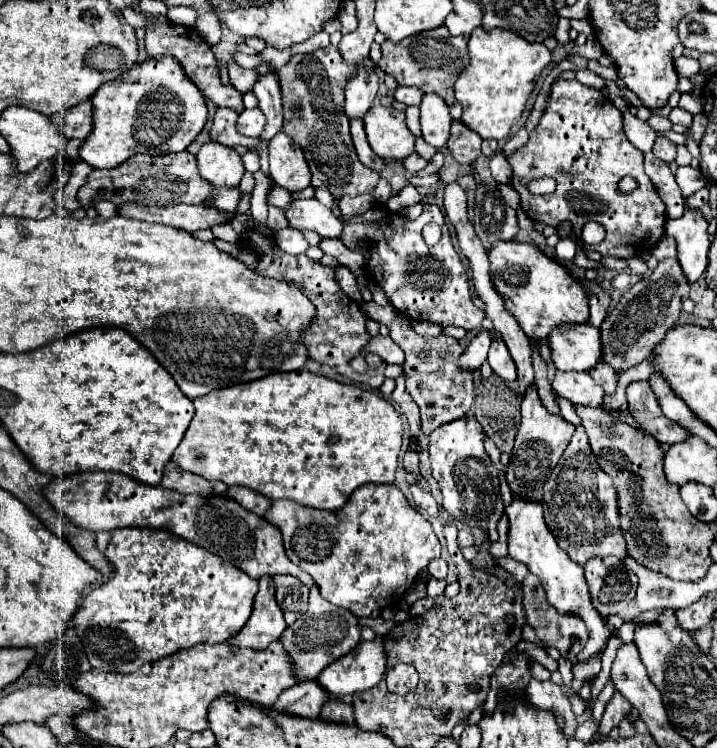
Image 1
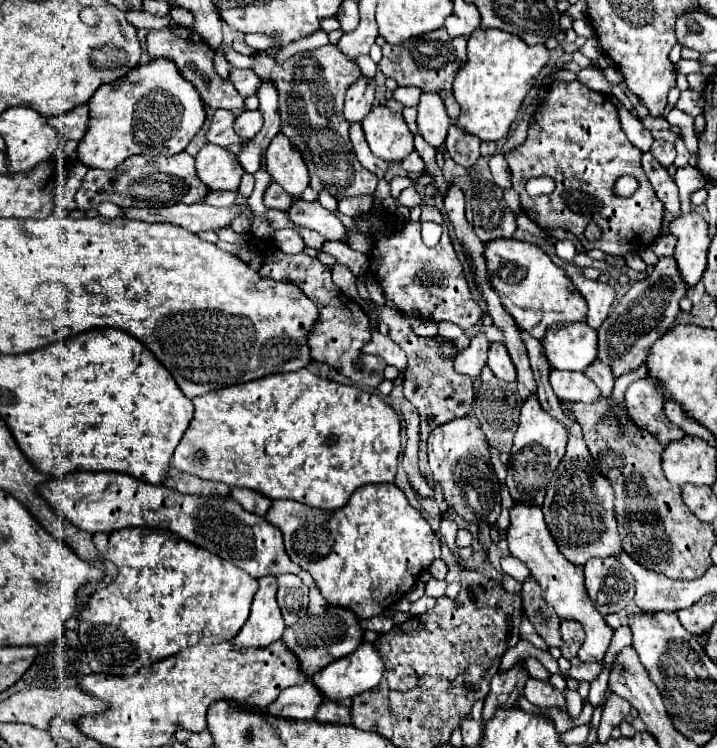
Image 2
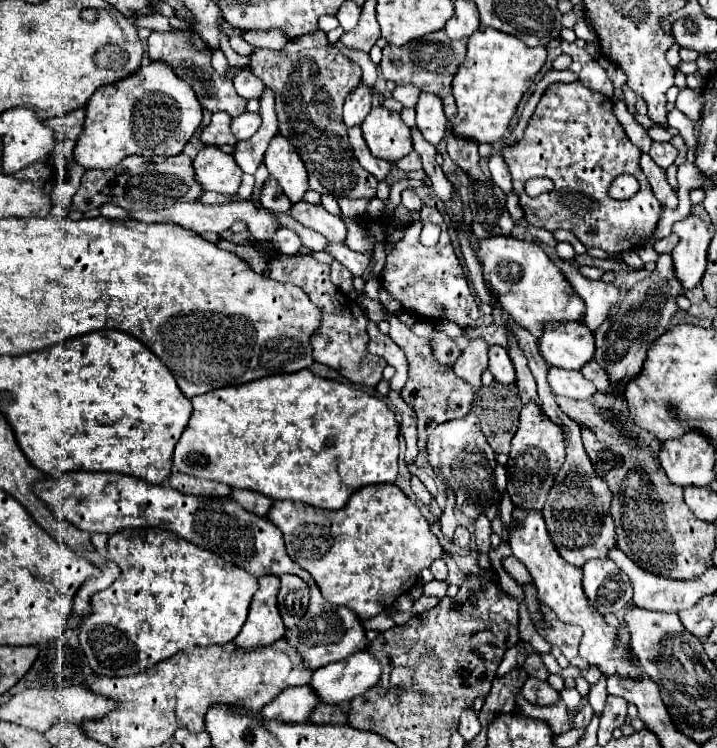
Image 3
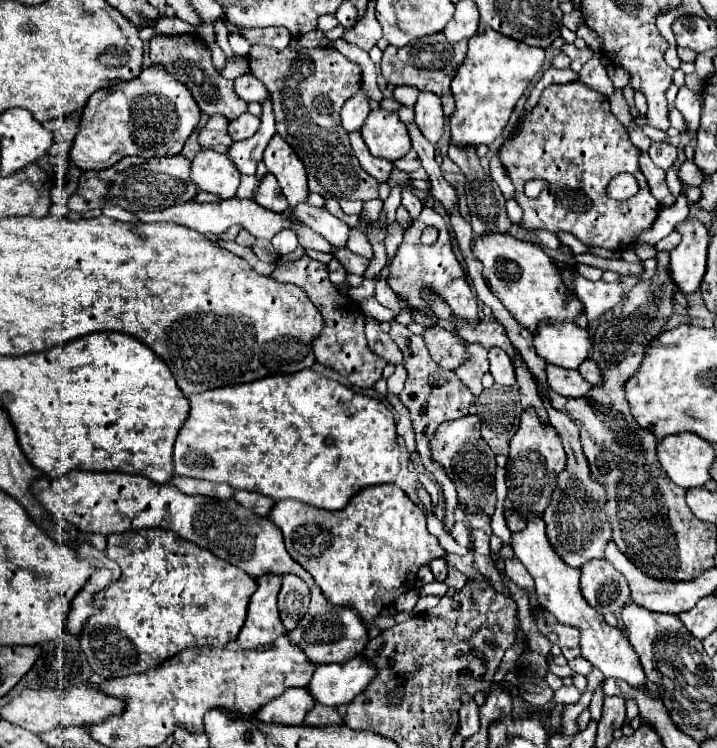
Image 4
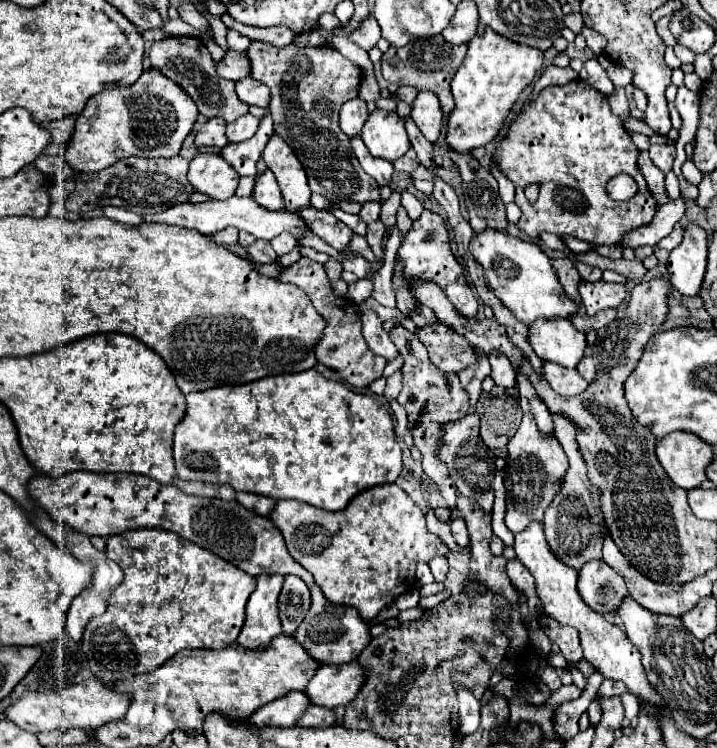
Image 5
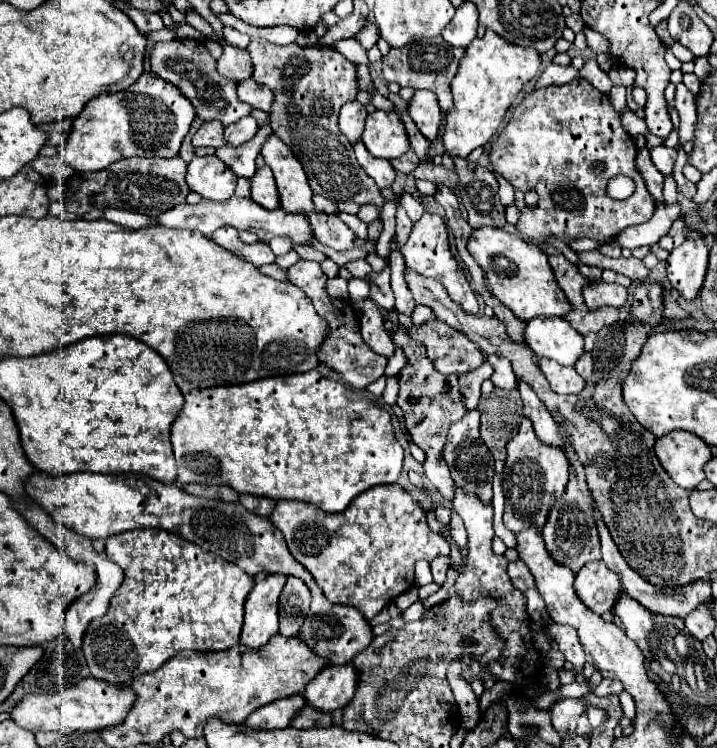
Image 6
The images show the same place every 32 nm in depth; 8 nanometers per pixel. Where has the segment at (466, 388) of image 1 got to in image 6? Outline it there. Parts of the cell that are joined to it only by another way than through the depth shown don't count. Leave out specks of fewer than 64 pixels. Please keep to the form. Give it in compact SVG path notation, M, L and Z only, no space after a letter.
M398 328L394 332L394 342L404 348L404 354L408 356L408 366L400 372L400 394L398 394L398 406L404 412L408 430L412 434L412 440L426 452L426 462L424 462L424 474L432 482L432 486L442 494L442 498L452 500L454 492L454 480L450 478L448 464L442 460L442 448L446 442L446 432L450 424L458 422L464 414L466 408L460 402L460 392L458 392L458 378L456 376L444 376L434 370L430 360L426 358L426 350L422 344L414 342L406 330Z

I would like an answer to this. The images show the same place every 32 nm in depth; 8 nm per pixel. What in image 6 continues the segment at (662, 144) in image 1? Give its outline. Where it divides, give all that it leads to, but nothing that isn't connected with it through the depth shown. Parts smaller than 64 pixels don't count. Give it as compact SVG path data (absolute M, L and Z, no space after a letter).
M656 146L650 150L652 154L652 162L654 166L664 174L670 176L674 170L674 162L676 162L676 150L674 148L666 148L666 146Z

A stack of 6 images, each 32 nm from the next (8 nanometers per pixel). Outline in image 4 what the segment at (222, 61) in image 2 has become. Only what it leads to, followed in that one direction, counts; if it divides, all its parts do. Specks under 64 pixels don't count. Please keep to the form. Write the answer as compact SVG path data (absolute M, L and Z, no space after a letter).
M216 43L209 45L208 48L211 52L213 66L218 72L220 72L220 70L222 70L222 68L225 66L226 56Z

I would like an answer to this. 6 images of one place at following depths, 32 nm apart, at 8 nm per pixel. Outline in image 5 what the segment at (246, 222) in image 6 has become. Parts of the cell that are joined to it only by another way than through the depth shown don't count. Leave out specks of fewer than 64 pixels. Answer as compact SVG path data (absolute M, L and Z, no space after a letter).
M232 196L224 202L218 202L218 200L206 200L206 202L200 202L200 204L184 202L184 204L168 208L160 214L148 214L148 216L144 216L144 220L146 222L162 222L162 224L170 224L170 226L192 228L192 230L198 230L204 236L212 236L214 232L218 232L222 228L236 226L238 230L246 230L246 232L250 232L250 234L254 234L256 238L262 238L262 240L272 240L274 236L278 236L282 232L290 232L296 240L300 240L308 230L306 222L296 212L294 214L286 212L286 210L270 212L270 210L258 206L252 198L238 198L238 196Z

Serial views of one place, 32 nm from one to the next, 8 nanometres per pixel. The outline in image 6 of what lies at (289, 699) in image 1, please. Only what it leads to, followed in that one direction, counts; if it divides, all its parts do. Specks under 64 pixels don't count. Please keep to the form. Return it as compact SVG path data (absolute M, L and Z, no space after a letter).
M290 696L290 700L278 700L274 704L266 704L266 708L258 708L258 712L252 712L244 720L244 728L248 730L278 730L288 728L290 720L294 718L294 712L304 708L306 702L302 696Z

